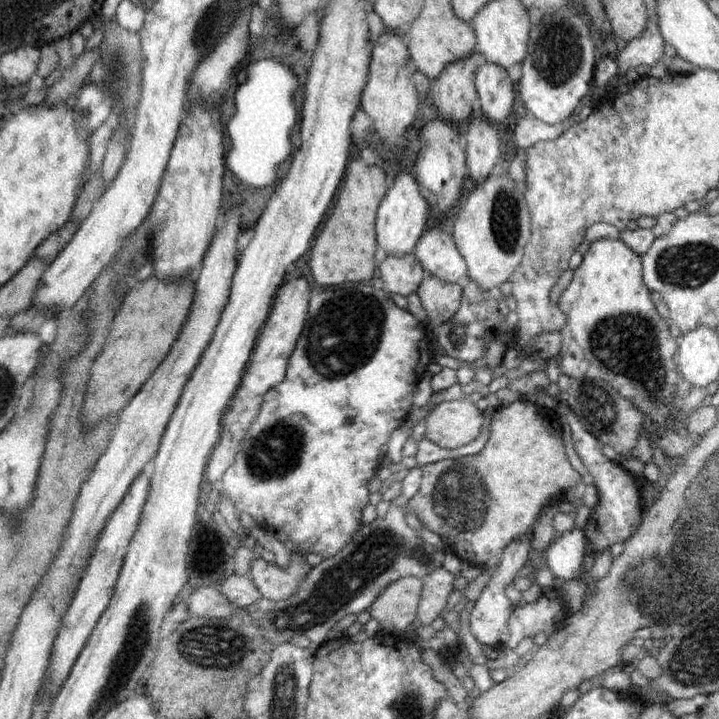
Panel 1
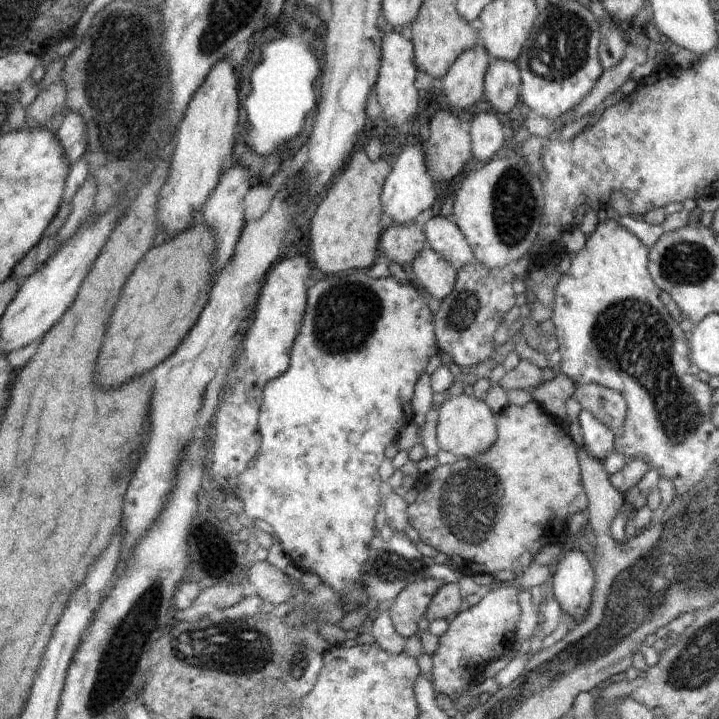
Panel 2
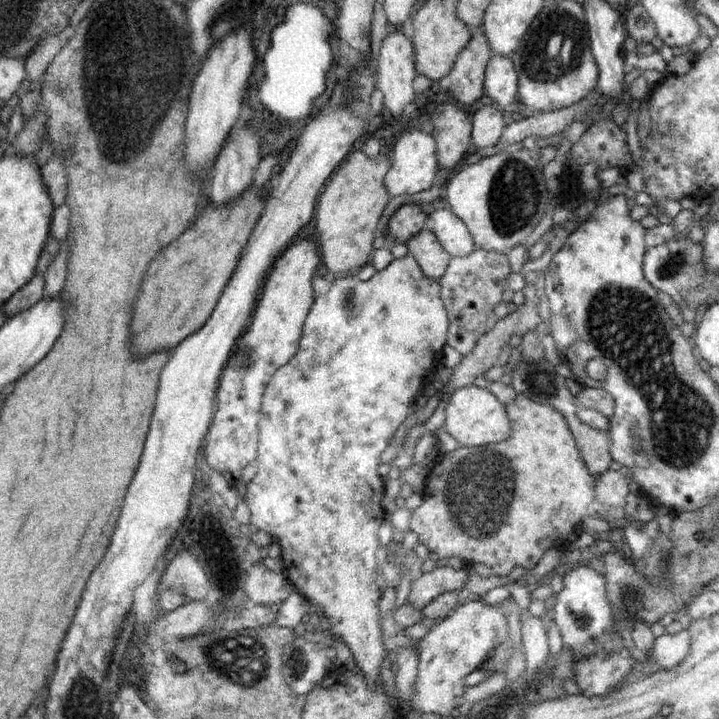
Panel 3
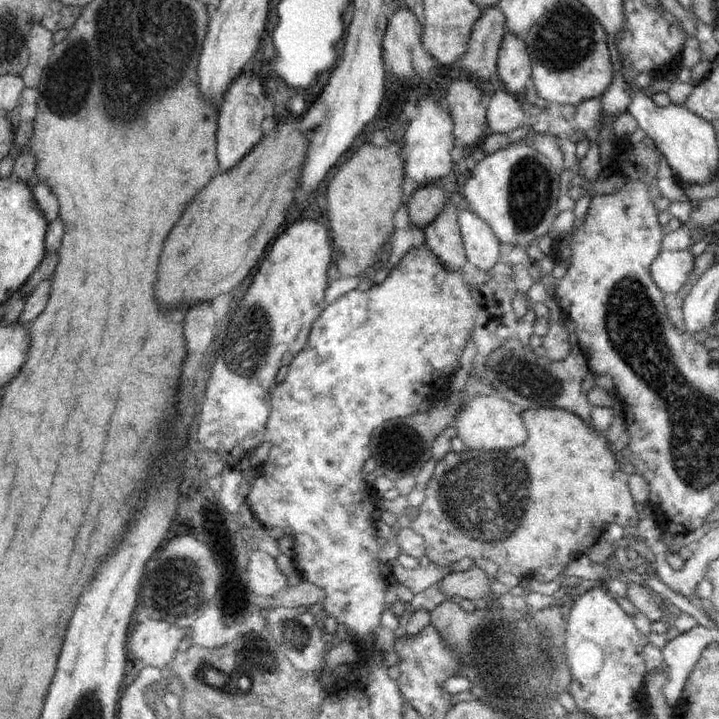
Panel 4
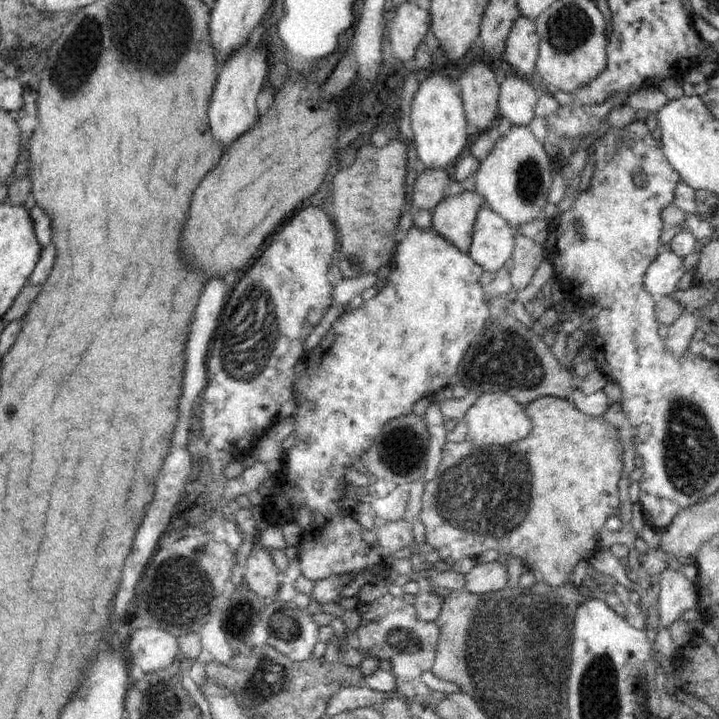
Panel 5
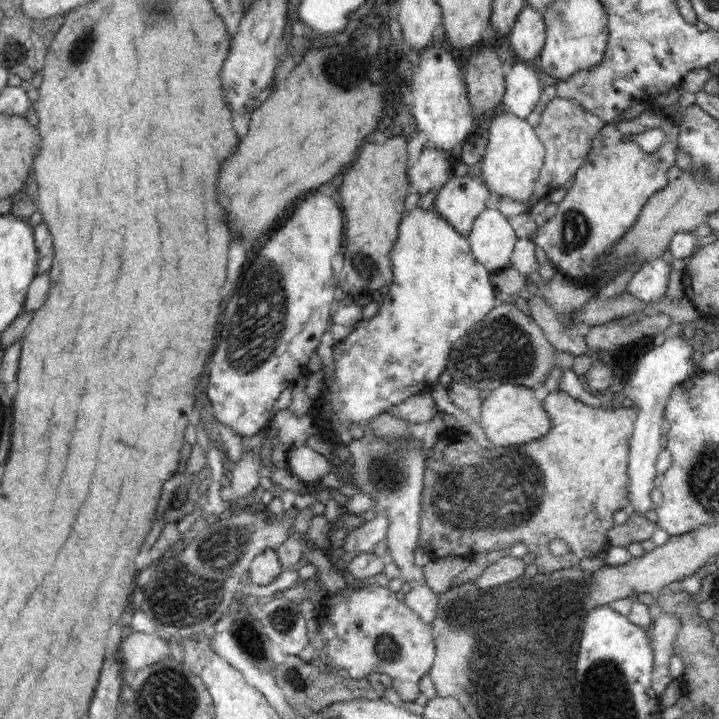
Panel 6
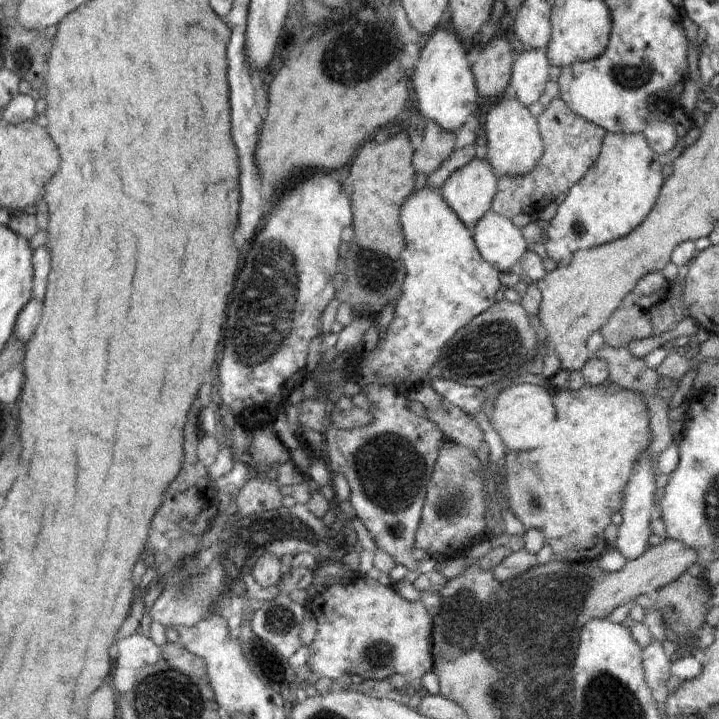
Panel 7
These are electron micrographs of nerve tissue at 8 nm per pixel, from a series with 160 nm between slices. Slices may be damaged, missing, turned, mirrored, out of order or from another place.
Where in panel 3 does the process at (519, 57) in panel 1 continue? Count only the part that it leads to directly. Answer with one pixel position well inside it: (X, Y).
(508, 19)

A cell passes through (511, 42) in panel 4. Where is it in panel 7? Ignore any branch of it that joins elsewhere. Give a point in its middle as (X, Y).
(533, 23)

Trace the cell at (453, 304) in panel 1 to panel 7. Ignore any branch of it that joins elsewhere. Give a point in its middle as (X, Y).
(470, 191)

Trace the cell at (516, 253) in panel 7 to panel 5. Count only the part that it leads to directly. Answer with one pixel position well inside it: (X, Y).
(492, 247)

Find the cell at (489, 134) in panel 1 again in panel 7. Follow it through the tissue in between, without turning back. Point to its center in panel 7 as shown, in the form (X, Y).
(531, 74)

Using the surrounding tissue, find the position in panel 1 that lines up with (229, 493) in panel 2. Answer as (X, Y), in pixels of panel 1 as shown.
(228, 488)

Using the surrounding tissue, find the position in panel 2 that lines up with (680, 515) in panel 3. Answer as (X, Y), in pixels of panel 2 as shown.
(682, 516)

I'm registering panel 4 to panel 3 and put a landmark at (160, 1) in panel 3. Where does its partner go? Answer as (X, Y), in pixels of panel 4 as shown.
(159, 1)

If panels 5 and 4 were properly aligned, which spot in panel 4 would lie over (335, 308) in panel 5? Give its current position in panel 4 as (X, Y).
(336, 307)

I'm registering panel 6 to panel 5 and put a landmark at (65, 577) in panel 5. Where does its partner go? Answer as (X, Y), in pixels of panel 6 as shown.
(68, 576)

